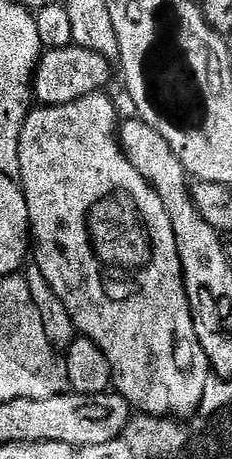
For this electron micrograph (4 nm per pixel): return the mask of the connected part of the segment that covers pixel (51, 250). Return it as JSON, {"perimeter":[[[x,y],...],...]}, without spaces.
{"perimeter":[[[98,90],[69,105],[57,105],[56,107],[39,105],[30,112],[29,135],[31,131],[31,147],[35,151],[27,149],[25,145],[20,146],[17,182],[23,189],[25,205],[29,211],[31,222],[29,235],[33,240],[33,263],[38,267],[41,277],[49,281],[53,293],[70,313],[76,332],[80,336],[91,339],[105,353],[111,366],[114,390],[123,395],[136,412],[156,417],[190,417],[199,410],[199,405],[203,401],[205,385],[209,378],[209,364],[205,357],[205,349],[201,349],[193,325],[191,306],[183,284],[183,266],[177,249],[177,238],[174,237],[173,225],[170,224],[169,213],[166,212],[161,197],[126,159],[126,153],[120,147],[117,134],[115,103],[109,96],[103,94],[107,93]]]}

